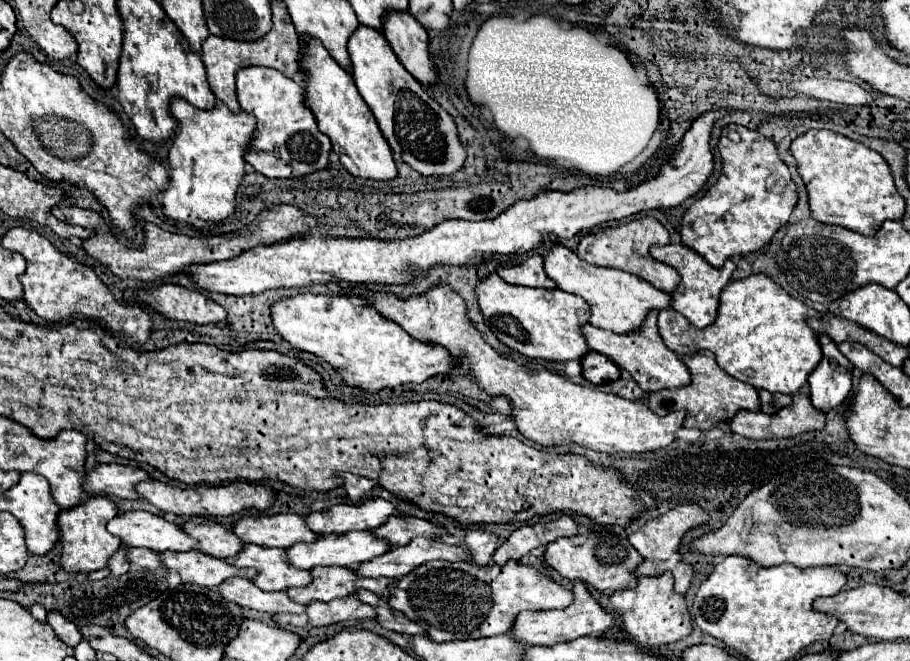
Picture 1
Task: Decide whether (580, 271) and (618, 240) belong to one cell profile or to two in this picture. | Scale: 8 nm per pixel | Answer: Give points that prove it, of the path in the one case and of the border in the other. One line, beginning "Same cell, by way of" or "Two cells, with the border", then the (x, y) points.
Two cells, with the border (577, 252), (578, 256), (582, 260), (585, 260), (590, 264), (623, 270), (628, 274), (632, 274), (632, 276), (643, 278), (646, 282), (652, 284)

